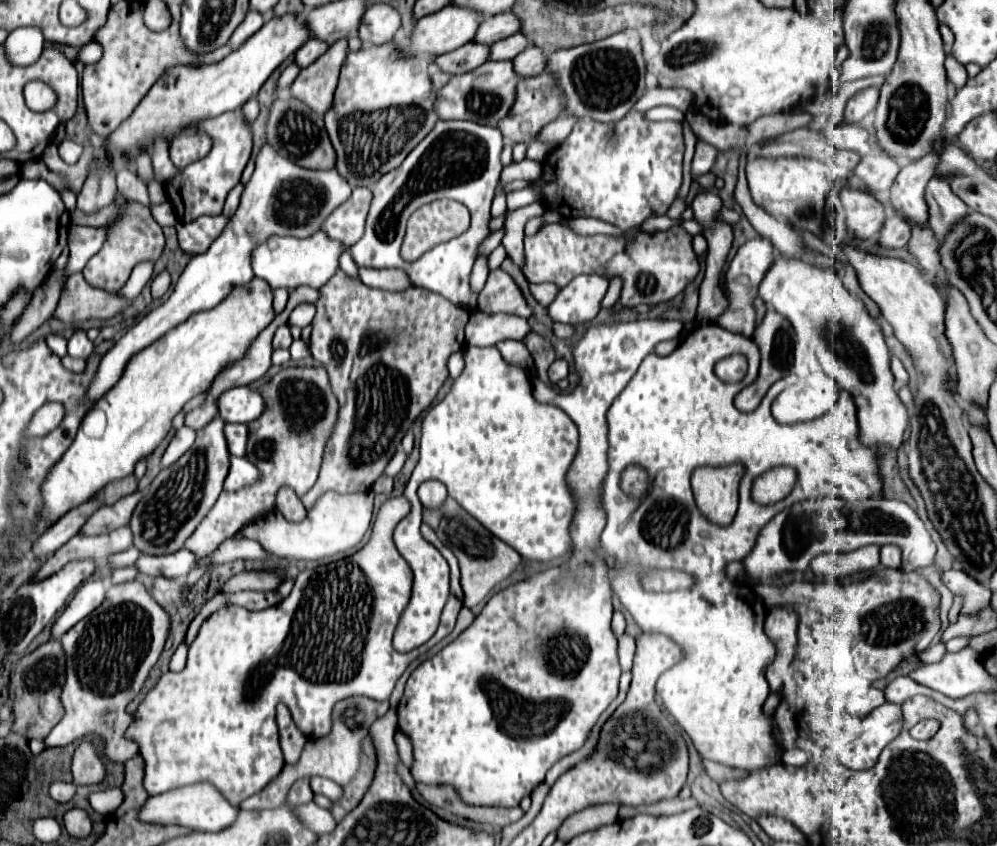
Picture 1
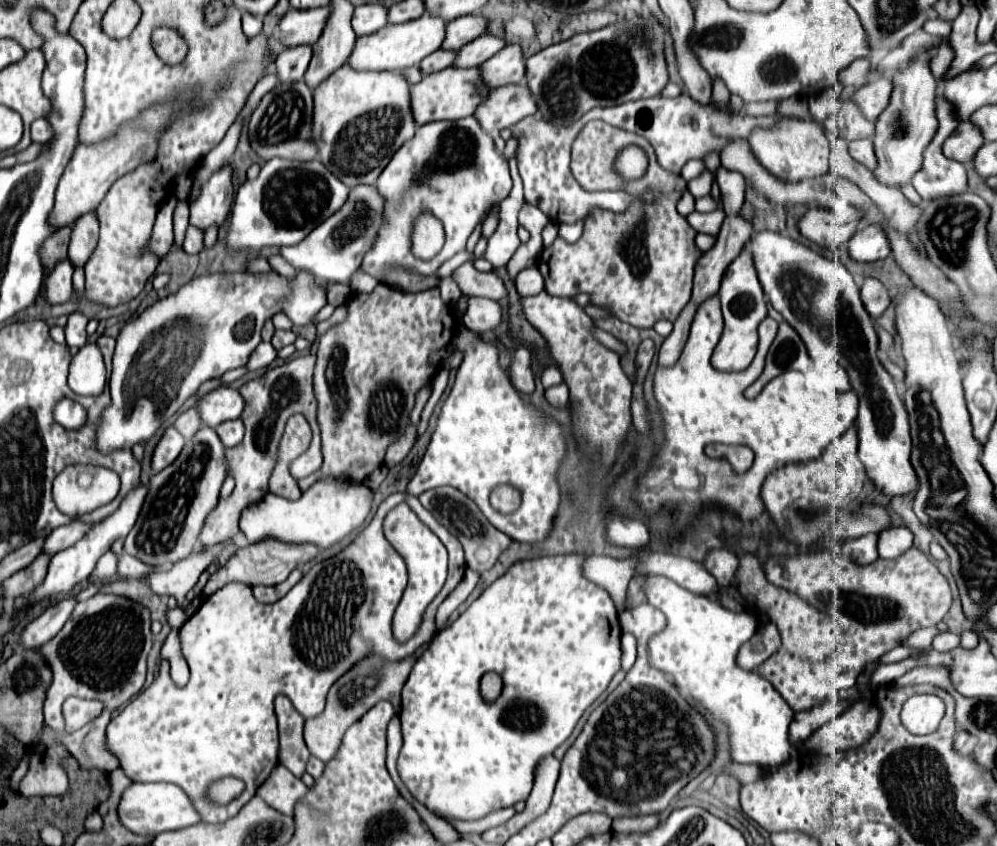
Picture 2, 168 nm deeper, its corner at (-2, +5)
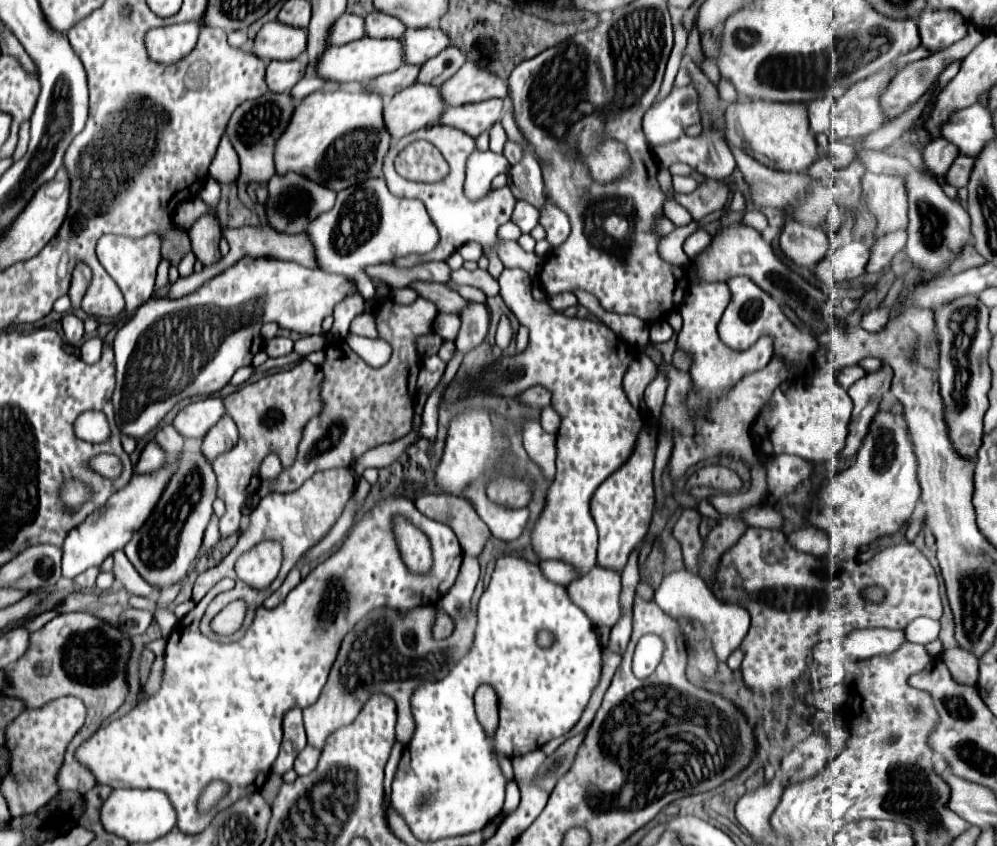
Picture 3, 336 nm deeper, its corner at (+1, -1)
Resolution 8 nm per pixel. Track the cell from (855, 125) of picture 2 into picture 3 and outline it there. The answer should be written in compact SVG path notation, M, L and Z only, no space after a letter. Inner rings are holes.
M882 71L854 83L832 107L832 133L836 139L868 135L884 123L884 113L878 103L892 71Z

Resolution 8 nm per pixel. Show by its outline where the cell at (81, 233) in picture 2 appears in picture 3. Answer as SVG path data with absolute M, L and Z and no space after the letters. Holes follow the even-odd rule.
M76 263L74 267L74 273L72 273L72 283L70 283L70 299L72 299L72 307L78 309L80 307L80 301L90 285L90 279L92 279L92 273L90 273L90 267L86 263Z

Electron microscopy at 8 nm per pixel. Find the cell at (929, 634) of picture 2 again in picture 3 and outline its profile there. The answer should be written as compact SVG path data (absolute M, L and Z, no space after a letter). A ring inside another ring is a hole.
M868 629L850 633L844 641L844 649L856 659L870 659L876 655L888 655L892 651L898 651L904 643L908 643L904 631Z

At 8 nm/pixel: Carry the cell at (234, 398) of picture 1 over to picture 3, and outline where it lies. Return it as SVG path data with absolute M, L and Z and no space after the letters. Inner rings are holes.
M206 397L184 407L176 415L174 427L184 437L204 437L210 431L210 427L218 423L224 415L226 415L224 401L220 397Z

